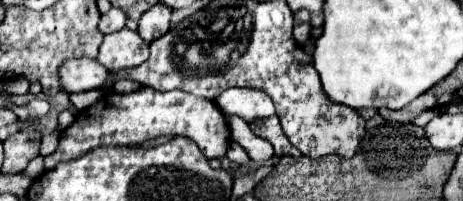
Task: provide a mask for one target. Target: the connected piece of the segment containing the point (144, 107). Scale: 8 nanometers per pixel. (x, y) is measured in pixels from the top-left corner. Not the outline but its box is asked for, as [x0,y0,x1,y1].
[44,87,232,169]

